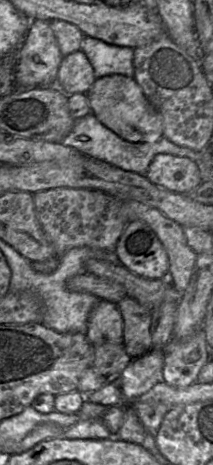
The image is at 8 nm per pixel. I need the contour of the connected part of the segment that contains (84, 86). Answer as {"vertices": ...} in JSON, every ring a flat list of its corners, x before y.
{"vertices":[[82,50,63,57,56,86,64,93,67,95,86,94,95,81,94,69]]}

